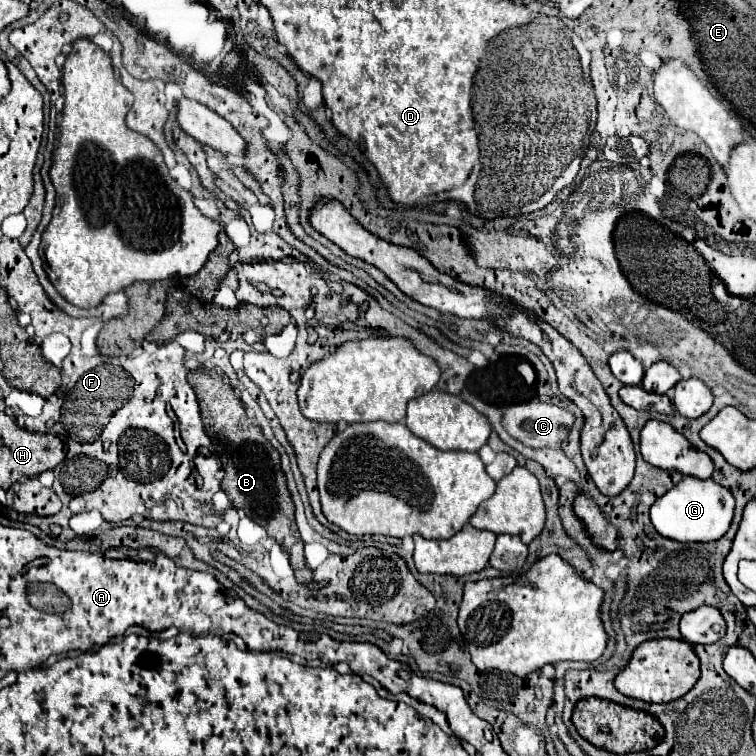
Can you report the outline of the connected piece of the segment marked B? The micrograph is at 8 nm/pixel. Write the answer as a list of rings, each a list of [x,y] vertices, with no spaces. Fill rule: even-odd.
[[[193,370],[187,374],[187,382],[193,386],[197,394],[203,422],[215,420],[213,426],[207,424],[207,434],[211,438],[213,452],[219,456],[223,464],[225,478],[221,482],[221,488],[225,490],[231,504],[237,510],[245,512],[245,516],[261,524],[267,530],[267,534],[275,538],[279,544],[289,534],[297,536],[297,526],[293,522],[293,502],[285,484],[285,474],[281,472],[279,452],[269,444],[261,428],[245,416],[241,400],[215,370]]]

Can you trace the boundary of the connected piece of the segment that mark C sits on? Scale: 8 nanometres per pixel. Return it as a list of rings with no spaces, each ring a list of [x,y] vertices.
[[[537,398],[507,406],[503,412],[503,428],[531,448],[557,448],[573,422],[571,412],[555,404],[537,402]]]

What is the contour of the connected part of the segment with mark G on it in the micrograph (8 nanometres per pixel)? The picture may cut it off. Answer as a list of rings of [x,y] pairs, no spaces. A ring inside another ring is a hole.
[[[683,478],[667,494],[655,500],[651,506],[651,522],[655,530],[677,542],[715,542],[725,536],[731,526],[735,510],[735,498],[729,490],[713,482],[711,478],[701,482],[699,478]]]

